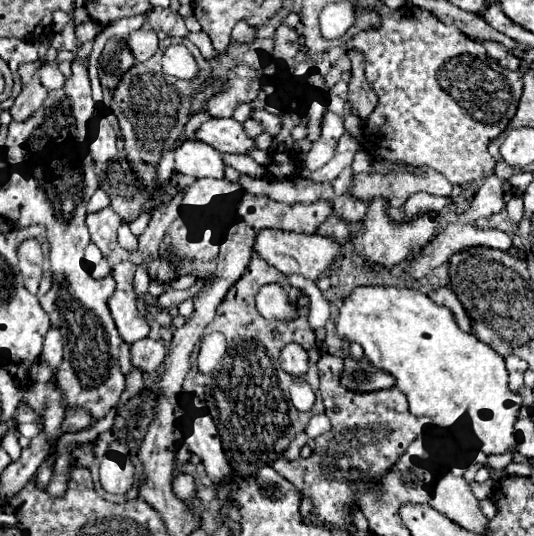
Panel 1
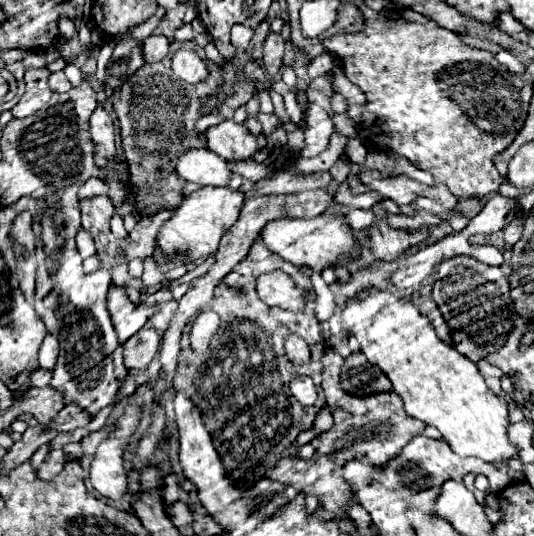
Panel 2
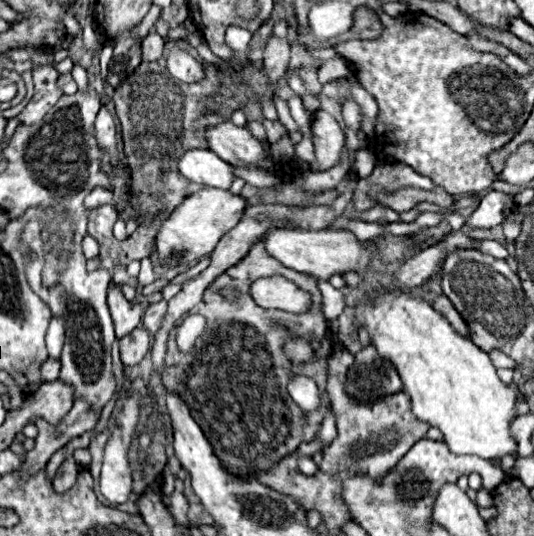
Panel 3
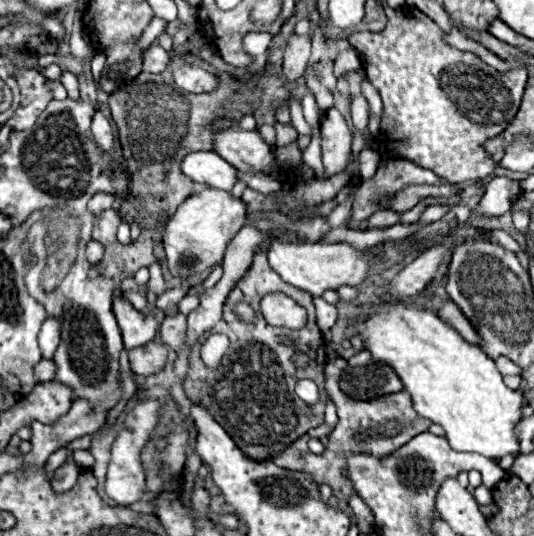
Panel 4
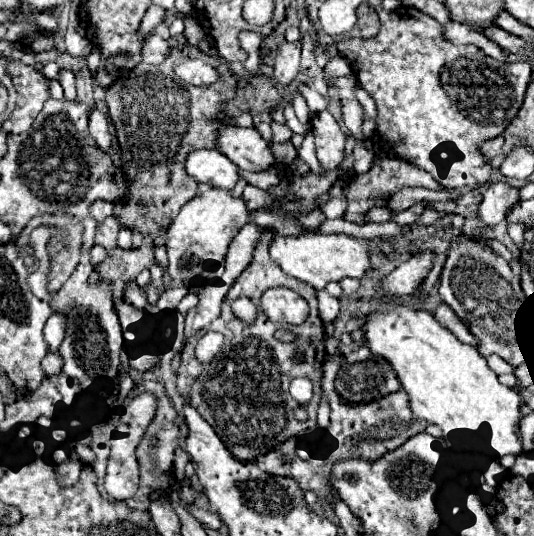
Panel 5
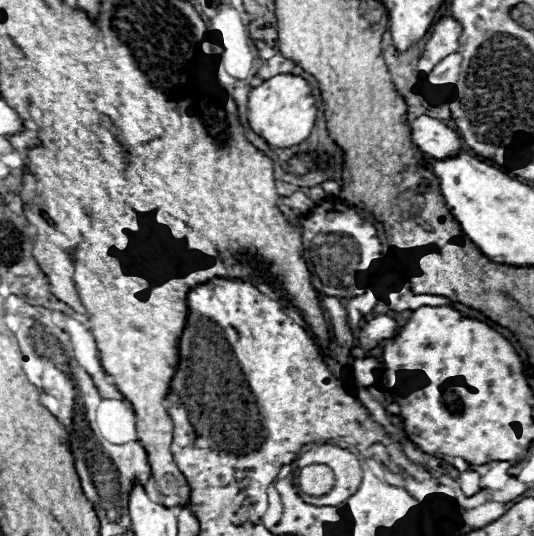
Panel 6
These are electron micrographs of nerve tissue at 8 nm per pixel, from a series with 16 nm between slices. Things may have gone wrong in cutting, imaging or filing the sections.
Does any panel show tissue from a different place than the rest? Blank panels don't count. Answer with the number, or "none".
6

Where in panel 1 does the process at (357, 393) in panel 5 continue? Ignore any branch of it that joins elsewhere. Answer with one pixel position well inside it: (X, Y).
(358, 377)

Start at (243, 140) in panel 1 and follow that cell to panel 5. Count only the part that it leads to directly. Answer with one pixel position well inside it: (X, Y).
(243, 146)

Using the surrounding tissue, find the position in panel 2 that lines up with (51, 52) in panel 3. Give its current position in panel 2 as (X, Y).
(43, 53)

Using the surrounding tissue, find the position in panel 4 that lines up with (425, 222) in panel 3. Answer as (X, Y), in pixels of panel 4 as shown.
(430, 217)

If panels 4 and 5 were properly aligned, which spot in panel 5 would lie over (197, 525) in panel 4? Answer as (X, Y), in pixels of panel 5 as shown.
(183, 521)

